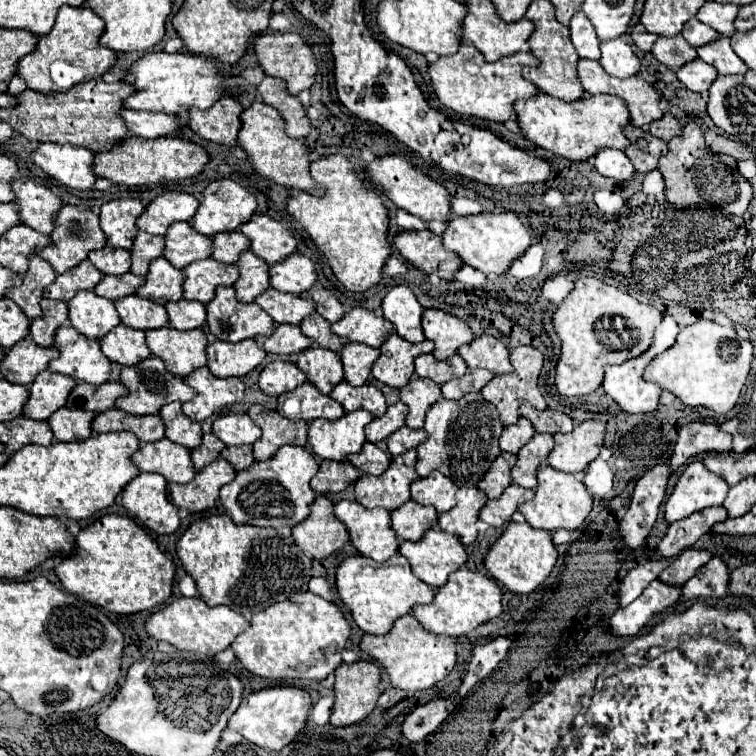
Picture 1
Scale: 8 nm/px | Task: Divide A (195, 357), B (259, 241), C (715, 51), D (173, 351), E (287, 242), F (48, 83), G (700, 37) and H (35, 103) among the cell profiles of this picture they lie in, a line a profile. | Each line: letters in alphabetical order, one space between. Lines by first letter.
A D
B E
C
F
G
H

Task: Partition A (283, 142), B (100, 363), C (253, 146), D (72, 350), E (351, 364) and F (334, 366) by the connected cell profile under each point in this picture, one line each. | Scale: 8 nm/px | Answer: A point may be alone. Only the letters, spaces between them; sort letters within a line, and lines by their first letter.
A C
B D
E
F

